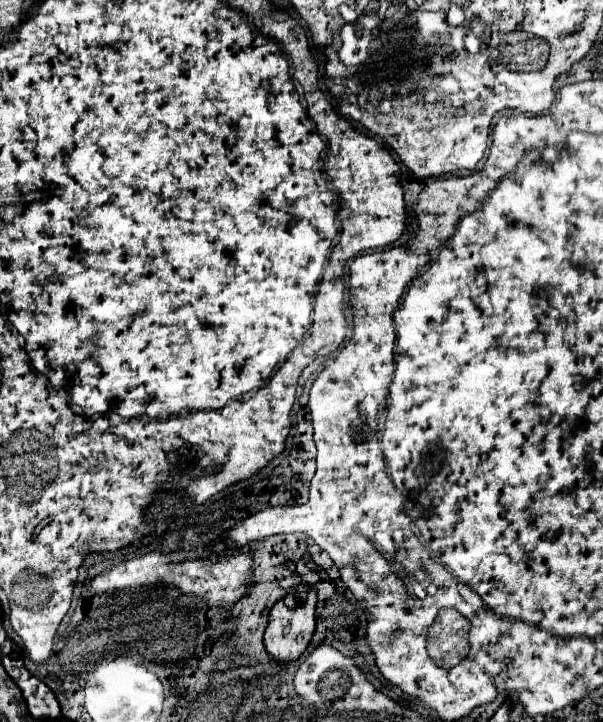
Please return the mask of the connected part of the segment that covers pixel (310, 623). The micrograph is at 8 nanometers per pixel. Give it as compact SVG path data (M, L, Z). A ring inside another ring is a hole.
M307 583L295 585L285 597L281 597L273 605L273 609L269 611L269 625L265 631L265 647L273 659L277 659L279 663L287 663L301 657L315 631L315 605L317 589Z

